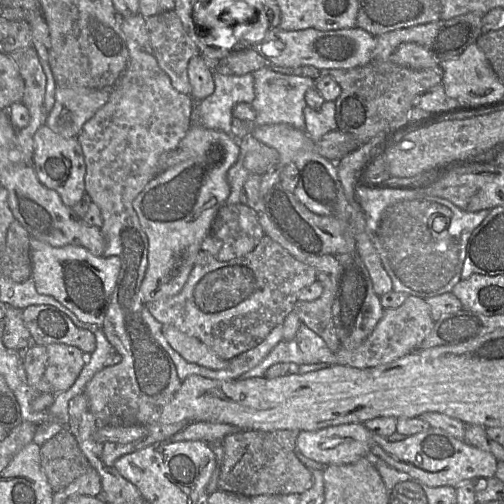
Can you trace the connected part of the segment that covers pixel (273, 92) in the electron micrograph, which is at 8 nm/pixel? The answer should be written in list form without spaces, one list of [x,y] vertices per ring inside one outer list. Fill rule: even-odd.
[[[265,66],[252,72],[254,77],[255,98],[252,106],[256,110],[255,125],[287,124],[300,130],[305,130],[304,108],[306,107],[305,93],[314,87],[316,81],[307,76],[288,75],[274,71]]]

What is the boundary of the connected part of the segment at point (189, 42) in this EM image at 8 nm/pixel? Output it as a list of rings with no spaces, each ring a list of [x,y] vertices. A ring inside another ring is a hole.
[[[173,9],[146,17],[145,21],[159,66],[169,76],[177,91],[190,95],[192,87],[188,77],[188,64],[200,52],[179,16]]]

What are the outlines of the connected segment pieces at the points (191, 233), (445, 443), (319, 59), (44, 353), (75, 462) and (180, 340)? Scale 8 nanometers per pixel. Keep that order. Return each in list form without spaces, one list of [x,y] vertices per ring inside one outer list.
[[[196,123],[191,125],[186,136],[180,141],[178,149],[184,154],[184,160],[159,172],[133,201],[133,208],[148,238],[148,266],[140,286],[143,304],[172,297],[186,284],[197,255],[201,251],[201,244],[218,211],[229,197],[227,173],[236,163],[240,153],[237,140],[230,134]]]
[[[434,427],[396,442],[372,433],[370,453],[372,458],[383,460],[389,466],[409,474],[430,487],[457,487],[465,481],[494,477],[498,463],[490,452],[474,447],[447,431]]]
[[[276,26],[269,30],[262,41],[249,44],[246,48],[238,47],[238,49],[253,49],[271,65],[286,67],[314,66],[318,69],[348,69],[363,66],[373,61],[375,47],[376,36],[359,27],[338,30],[318,30],[315,28],[282,30]]]
[[[33,344],[23,352],[23,361],[28,384],[39,393],[56,395],[75,383],[86,354],[66,344]]]
[[[66,430],[40,445],[41,467],[53,490],[68,486],[90,467],[76,438]]]
[[[163,325],[162,333],[170,346],[186,361],[213,370],[229,367],[230,360],[220,358],[198,338],[180,331],[175,326]]]

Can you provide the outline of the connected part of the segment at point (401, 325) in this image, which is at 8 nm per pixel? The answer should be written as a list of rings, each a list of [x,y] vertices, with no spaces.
[[[408,296],[397,308],[384,309],[383,316],[369,336],[358,346],[346,349],[340,347],[336,352],[336,364],[364,369],[395,361],[417,349],[434,327],[434,320],[426,300]]]

